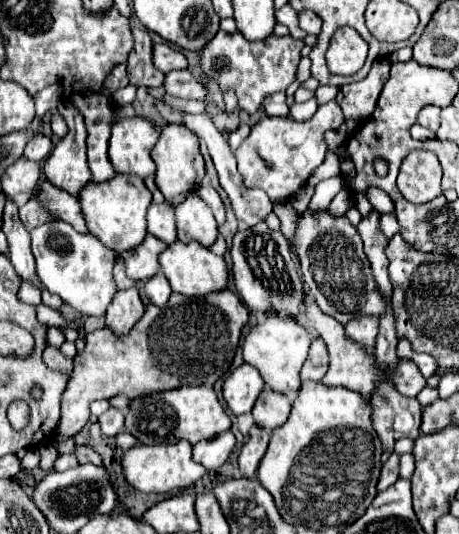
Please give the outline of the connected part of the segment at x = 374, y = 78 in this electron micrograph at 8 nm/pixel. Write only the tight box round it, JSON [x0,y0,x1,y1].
[336,59,390,123]

